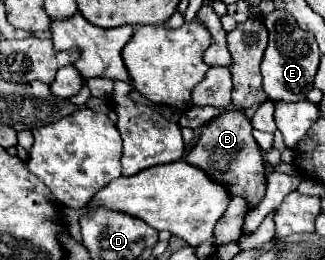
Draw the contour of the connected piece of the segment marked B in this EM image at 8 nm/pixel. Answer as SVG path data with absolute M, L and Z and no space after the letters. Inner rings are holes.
M225 110L217 118L203 124L199 140L189 150L185 160L189 164L195 164L201 170L205 170L213 180L219 180L221 184L227 184L229 190L235 196L247 198L249 206L253 208L253 204L261 202L267 182L265 182L263 150L257 146L251 132L253 132L253 126L241 110Z

